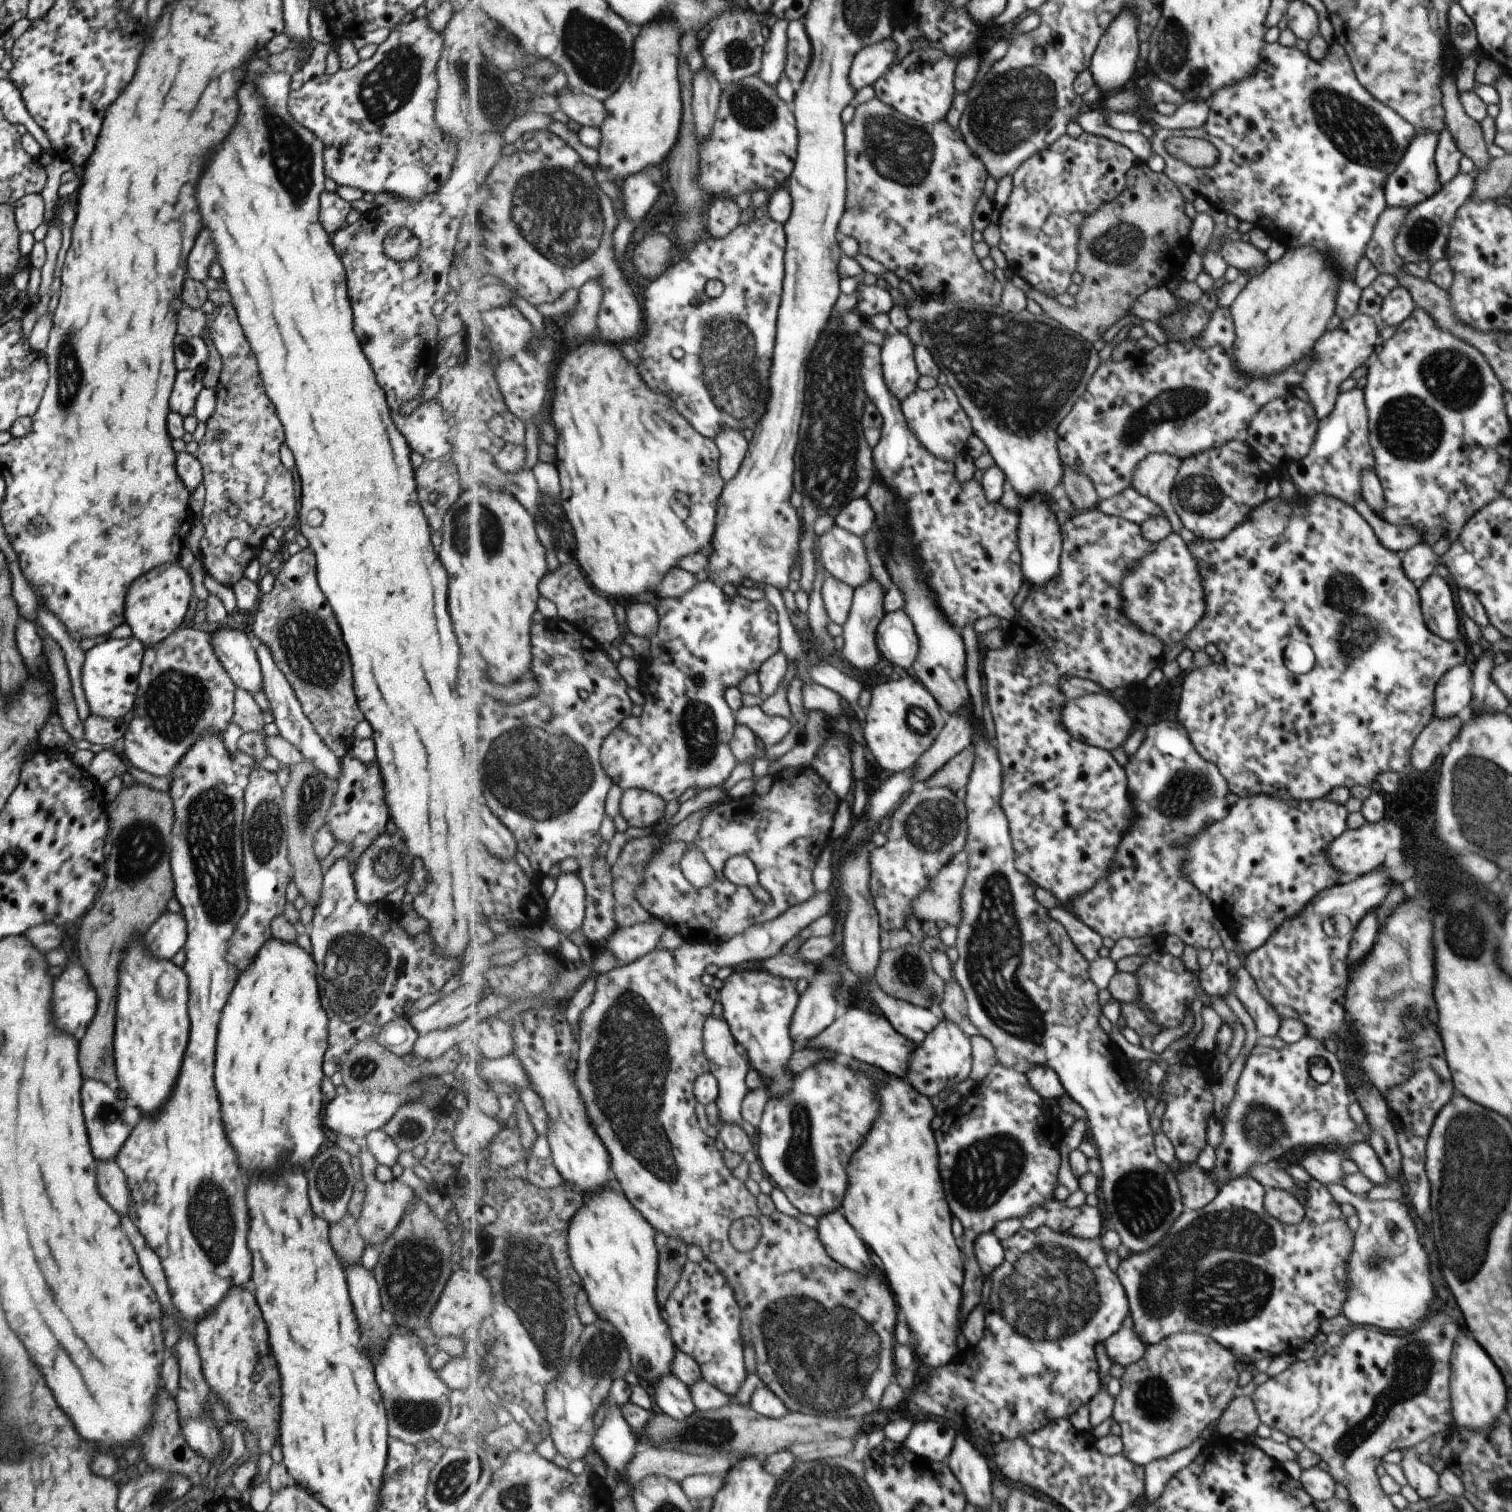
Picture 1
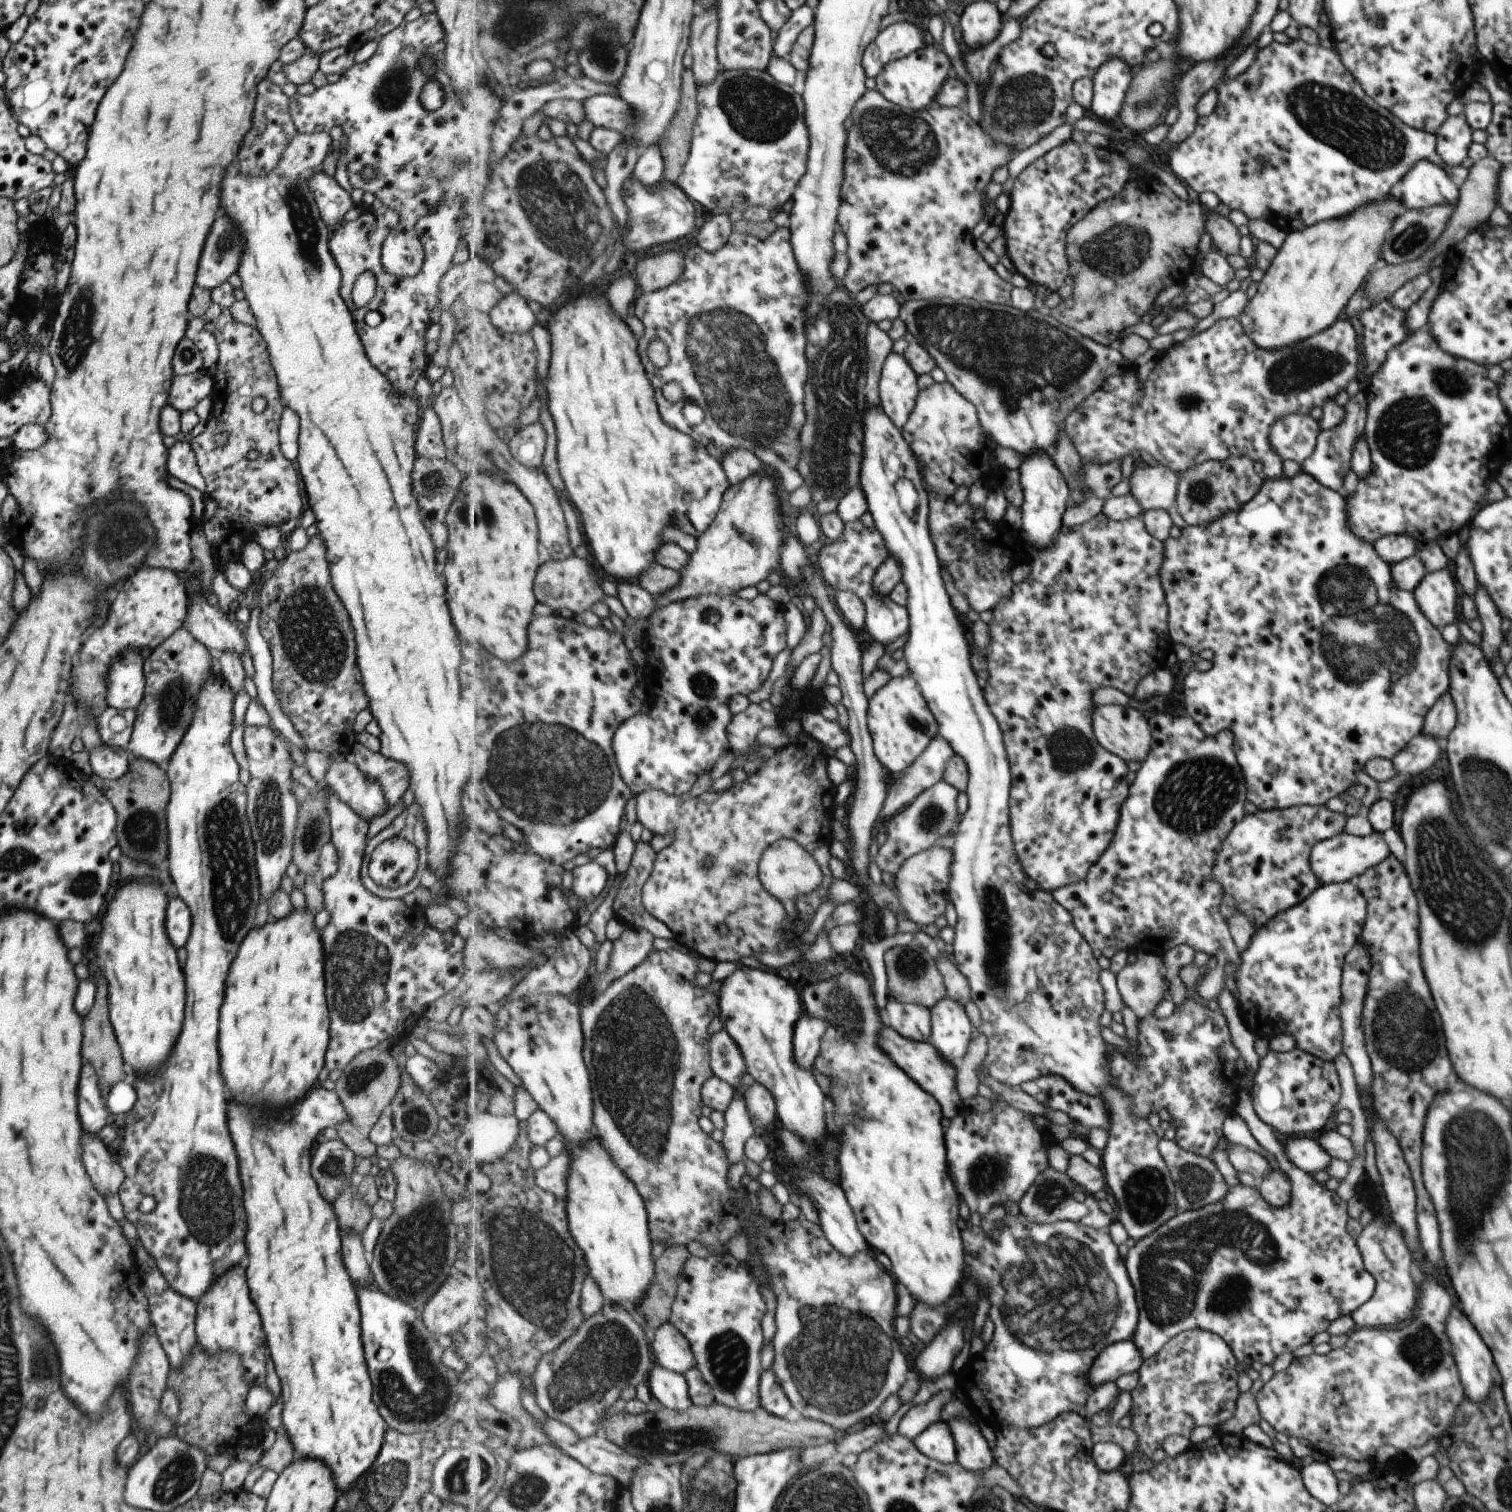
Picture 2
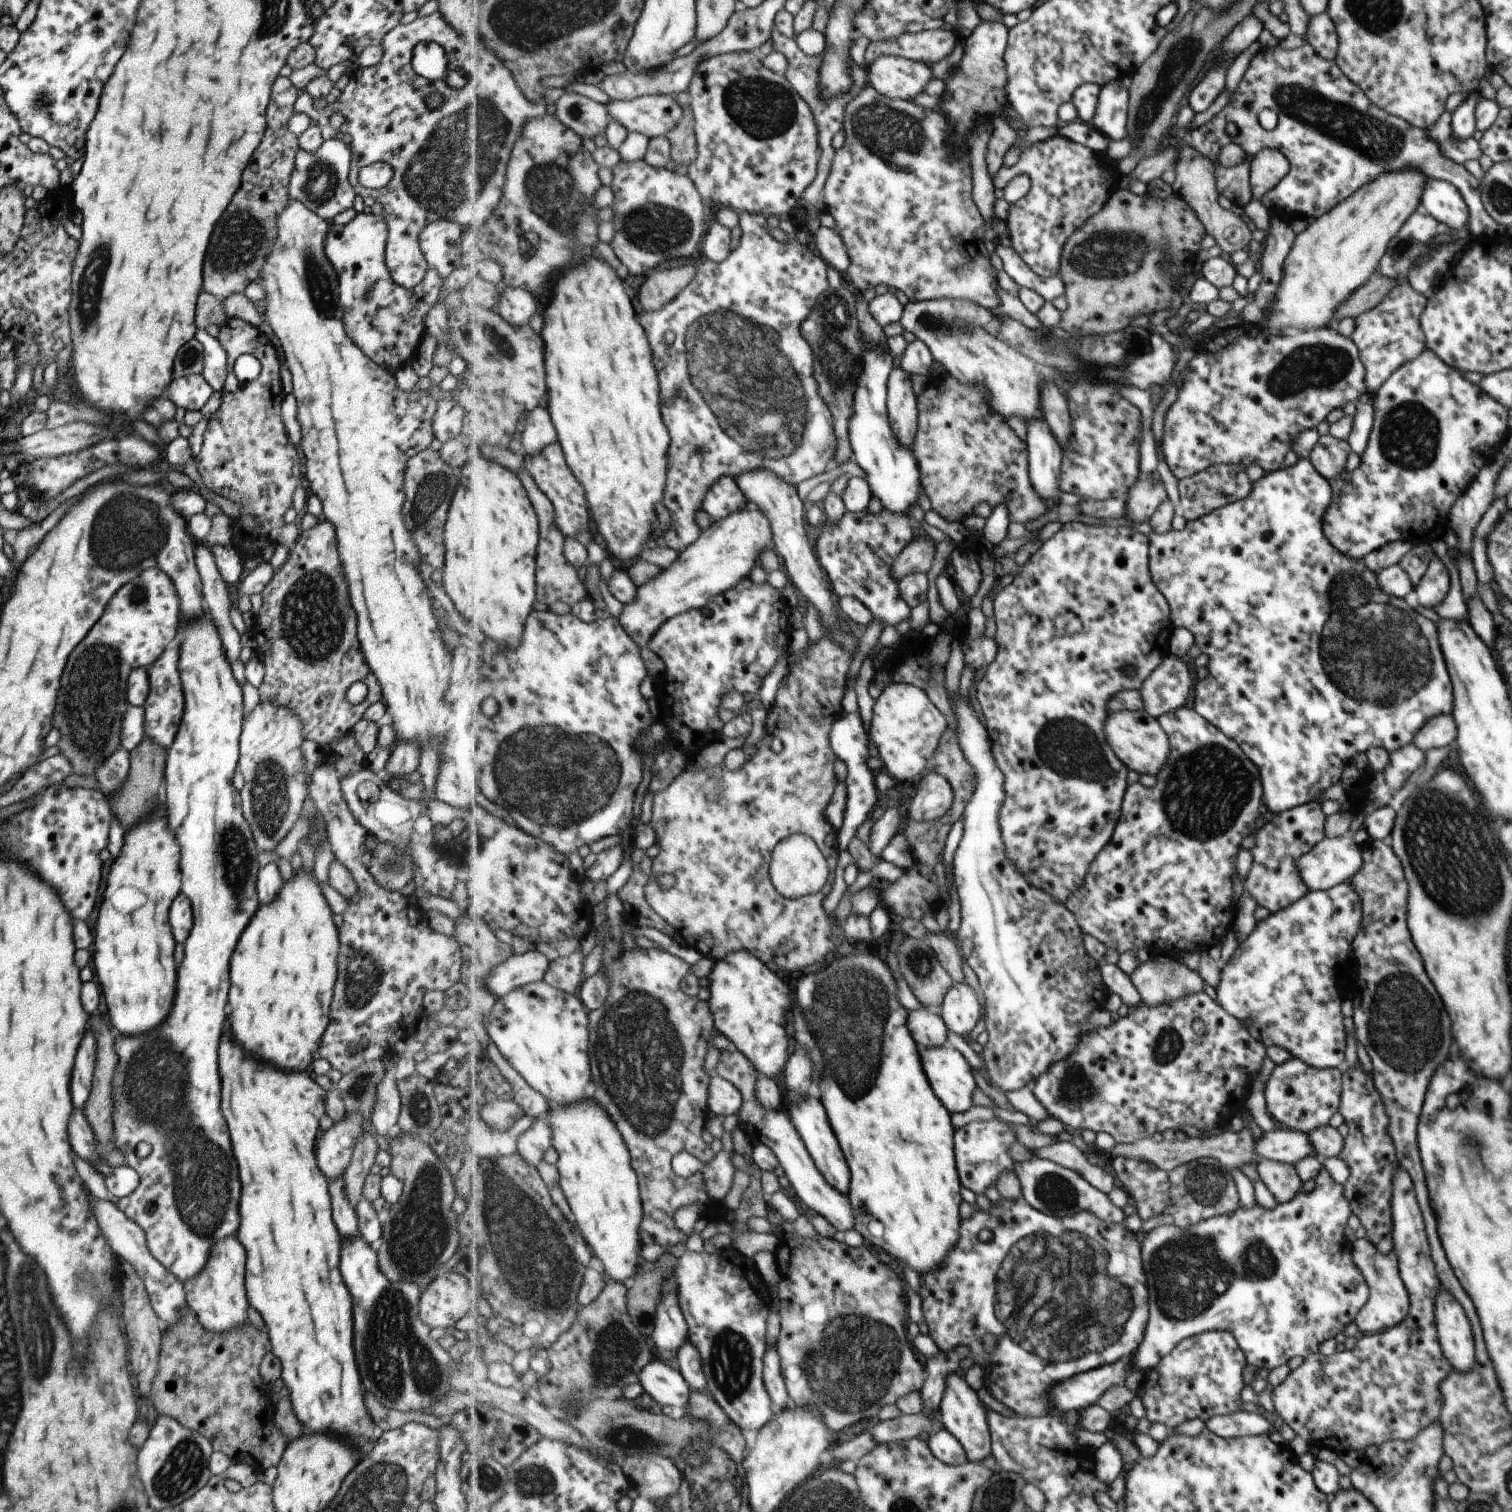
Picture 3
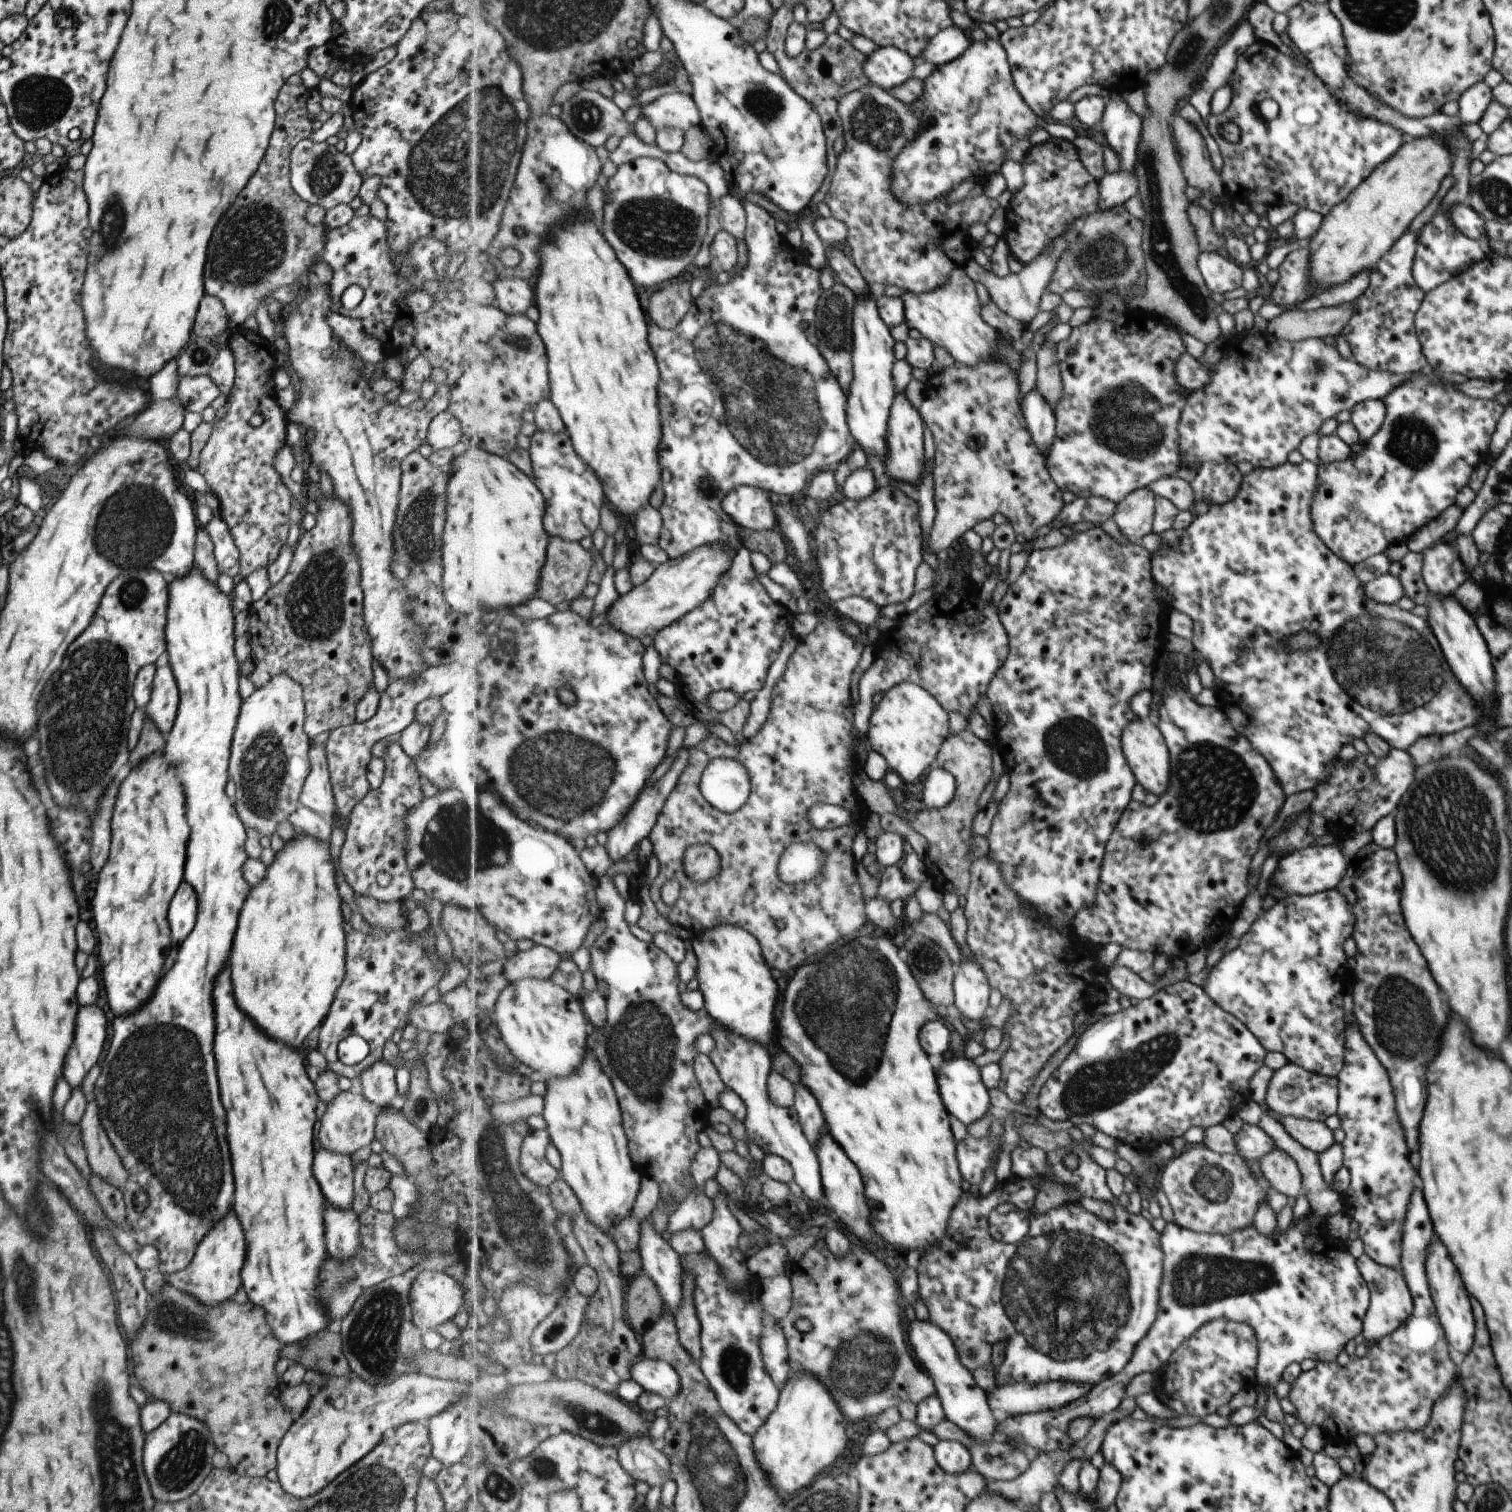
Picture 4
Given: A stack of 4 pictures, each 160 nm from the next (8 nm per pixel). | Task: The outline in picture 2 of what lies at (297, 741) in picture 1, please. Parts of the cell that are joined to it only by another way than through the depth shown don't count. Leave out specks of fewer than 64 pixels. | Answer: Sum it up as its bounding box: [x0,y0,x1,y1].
[322,760,387,822]

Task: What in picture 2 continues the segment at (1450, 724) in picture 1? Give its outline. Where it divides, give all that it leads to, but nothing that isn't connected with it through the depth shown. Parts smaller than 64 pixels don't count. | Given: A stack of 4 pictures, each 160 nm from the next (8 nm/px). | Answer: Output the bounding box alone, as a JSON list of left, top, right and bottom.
[1390,734,1439,775]

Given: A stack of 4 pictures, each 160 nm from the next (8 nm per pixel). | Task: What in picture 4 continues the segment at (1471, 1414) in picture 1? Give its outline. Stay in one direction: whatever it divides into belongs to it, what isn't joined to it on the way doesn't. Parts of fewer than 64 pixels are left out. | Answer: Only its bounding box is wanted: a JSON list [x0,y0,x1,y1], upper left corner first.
[1425,1235,1473,1354]

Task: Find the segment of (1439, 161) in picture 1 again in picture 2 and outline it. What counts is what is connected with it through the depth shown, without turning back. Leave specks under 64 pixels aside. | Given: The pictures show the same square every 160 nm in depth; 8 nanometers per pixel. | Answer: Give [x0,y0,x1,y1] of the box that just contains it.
[1434,114,1472,168]

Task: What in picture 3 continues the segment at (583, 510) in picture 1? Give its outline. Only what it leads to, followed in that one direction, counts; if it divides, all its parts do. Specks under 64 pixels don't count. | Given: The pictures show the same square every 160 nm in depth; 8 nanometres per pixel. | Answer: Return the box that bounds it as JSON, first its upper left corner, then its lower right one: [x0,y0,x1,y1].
[540,254,751,562]

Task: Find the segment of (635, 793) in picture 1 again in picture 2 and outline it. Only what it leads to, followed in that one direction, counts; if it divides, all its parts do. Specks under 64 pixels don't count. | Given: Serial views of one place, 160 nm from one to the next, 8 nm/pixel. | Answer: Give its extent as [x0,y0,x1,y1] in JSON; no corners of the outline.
[635,730,837,962]

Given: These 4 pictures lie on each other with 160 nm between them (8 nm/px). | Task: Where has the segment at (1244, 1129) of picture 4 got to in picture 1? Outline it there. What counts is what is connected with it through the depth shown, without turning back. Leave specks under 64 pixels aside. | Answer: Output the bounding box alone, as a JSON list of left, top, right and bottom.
[1298,1147,1343,1185]

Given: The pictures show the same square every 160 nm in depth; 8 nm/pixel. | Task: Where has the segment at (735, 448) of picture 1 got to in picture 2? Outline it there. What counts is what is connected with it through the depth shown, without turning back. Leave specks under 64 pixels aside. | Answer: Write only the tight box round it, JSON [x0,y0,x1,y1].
[721,448,766,485]

